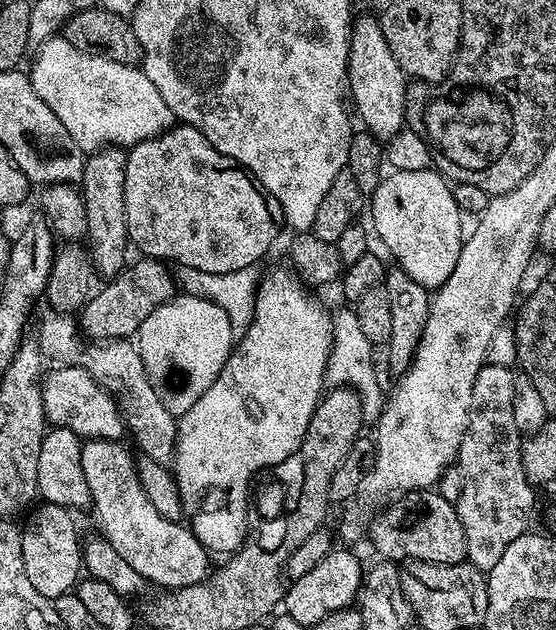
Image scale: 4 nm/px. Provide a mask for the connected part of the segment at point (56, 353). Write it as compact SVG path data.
M47 313L39 323L37 346L40 352L48 360L56 359L56 364L80 367L89 372L93 381L97 381L97 385L101 385L101 389L108 391L118 403L119 410L123 412L126 434L135 438L141 455L152 458L159 464L170 464L175 458L177 419L169 413L161 397L157 397L145 373L138 346L126 339L113 339L102 345L88 345L84 336L77 330L76 320L74 323L71 319L74 318L67 313Z

